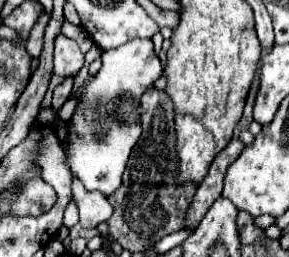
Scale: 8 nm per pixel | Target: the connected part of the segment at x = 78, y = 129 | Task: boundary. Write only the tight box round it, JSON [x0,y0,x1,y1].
[66,38,162,196]

